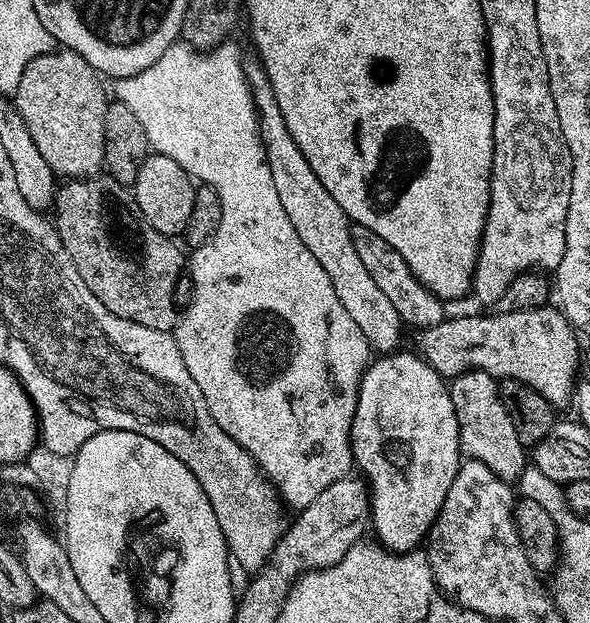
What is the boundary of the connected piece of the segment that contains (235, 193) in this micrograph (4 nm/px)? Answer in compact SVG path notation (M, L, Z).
M227 39L218 42L209 51L199 51L192 45L185 43L175 43L152 63L152 67L144 67L131 77L120 77L113 82L113 96L124 107L129 107L140 119L140 127L144 127L147 146L153 152L160 155L168 155L168 159L176 159L180 167L191 177L197 179L201 184L211 185L220 195L220 207L222 208L222 218L220 227L205 245L197 246L194 253L188 257L188 277L194 284L194 302L179 316L176 328L172 336L174 342L180 347L180 355L184 359L184 367L188 367L188 375L196 379L196 387L200 387L204 395L204 403L208 403L208 411L212 411L212 419L220 423L220 427L240 447L252 455L252 459L258 464L258 468L266 474L271 485L278 490L279 497L291 510L297 511L303 509L320 491L332 487L339 479L347 476L354 465L354 456L350 450L350 432L352 431L352 419L356 415L356 399L358 398L358 385L362 382L362 372L365 371L368 362L372 357L372 350L364 339L360 327L356 327L356 322L352 320L352 315L344 311L344 303L336 296L336 291L332 288L332 279L328 279L328 271L320 267L320 263L300 243L300 235L296 235L296 227L292 227L292 219L280 207L280 195L276 195L276 187L272 183L272 171L266 162L266 152L262 146L262 136L258 130L258 112L254 106L254 94L246 81L244 67L242 66L244 54L238 50L238 45L234 39Z

